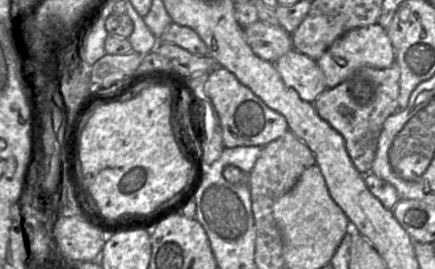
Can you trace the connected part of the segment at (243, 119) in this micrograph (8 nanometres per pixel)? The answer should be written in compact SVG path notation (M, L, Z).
M222 66L216 67L209 73L205 90L218 113L224 147L264 147L281 137L288 130L284 116L269 108L247 86L243 85L232 72Z

